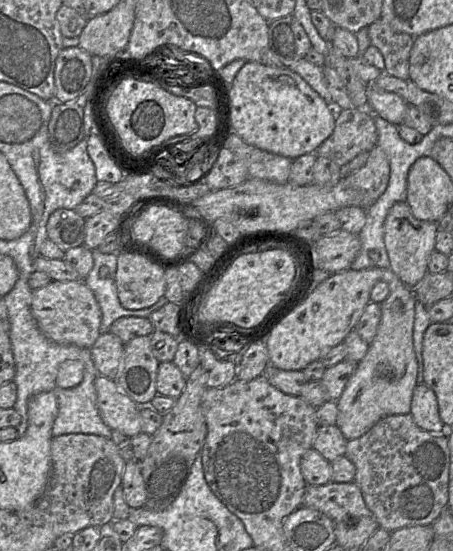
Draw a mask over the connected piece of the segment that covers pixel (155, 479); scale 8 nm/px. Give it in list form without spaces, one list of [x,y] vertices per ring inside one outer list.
[[[199,365],[187,378],[182,394],[172,409],[163,415],[163,421],[152,435],[152,441],[140,470],[147,492],[145,507],[153,511],[167,509],[177,498],[192,468],[195,458],[202,450],[207,434],[206,420],[201,409],[201,399],[206,390],[207,373]]]

